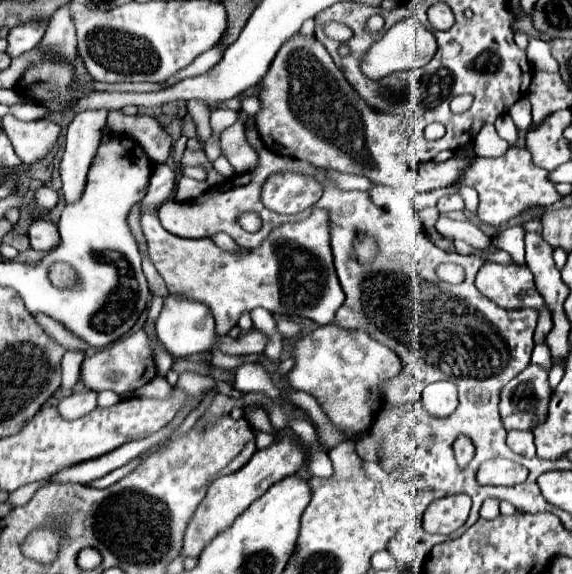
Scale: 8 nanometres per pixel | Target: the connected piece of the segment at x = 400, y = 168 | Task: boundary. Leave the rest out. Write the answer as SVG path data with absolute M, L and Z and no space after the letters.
M297 34L281 46L261 84L263 92L259 98L263 108L255 120L263 144L281 156L305 160L319 168L361 174L375 184L385 184L391 188L391 196L373 204L387 210L401 226L405 226L405 217L411 217L409 213L415 211L415 192L429 192L459 182L465 164L476 156L462 151L445 162L421 162L419 158L412 157L411 134L415 116L409 112L405 115L383 114L369 108L315 36Z

